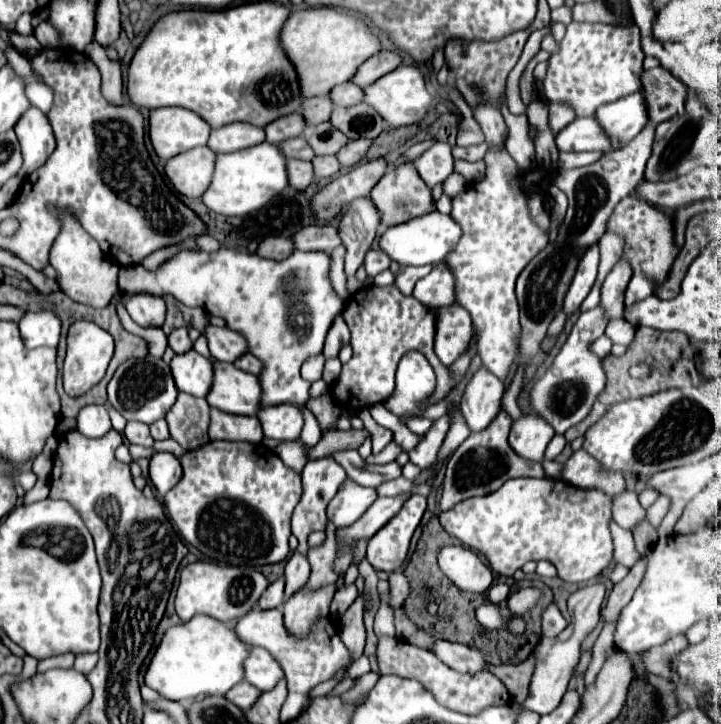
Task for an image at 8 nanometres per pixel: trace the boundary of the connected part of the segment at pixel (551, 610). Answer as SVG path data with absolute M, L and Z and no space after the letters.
M551 604L545 612L543 612L543 636L557 636L567 628L567 620L563 618L563 614L559 612L559 608L555 604Z

